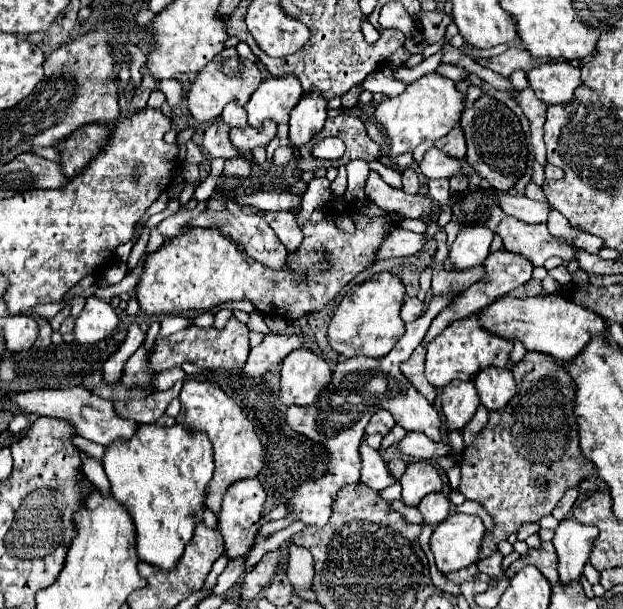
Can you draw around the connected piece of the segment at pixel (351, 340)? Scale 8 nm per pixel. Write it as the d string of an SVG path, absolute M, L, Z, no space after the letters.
M377 273L373 279L361 283L361 285L355 285L351 287L349 293L343 295L331 323L329 323L329 343L331 347L345 355L345 357L357 357L357 355L365 355L365 357L383 357L387 355L387 351L393 349L393 345L401 339L401 335L405 333L405 323L401 321L401 307L403 307L403 301L405 301L405 285L403 281L393 275L393 273Z

